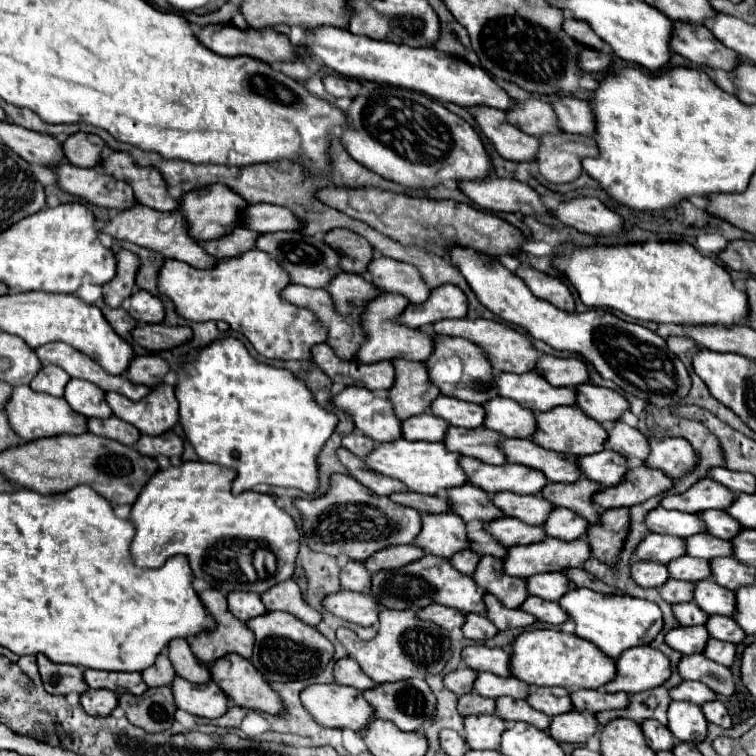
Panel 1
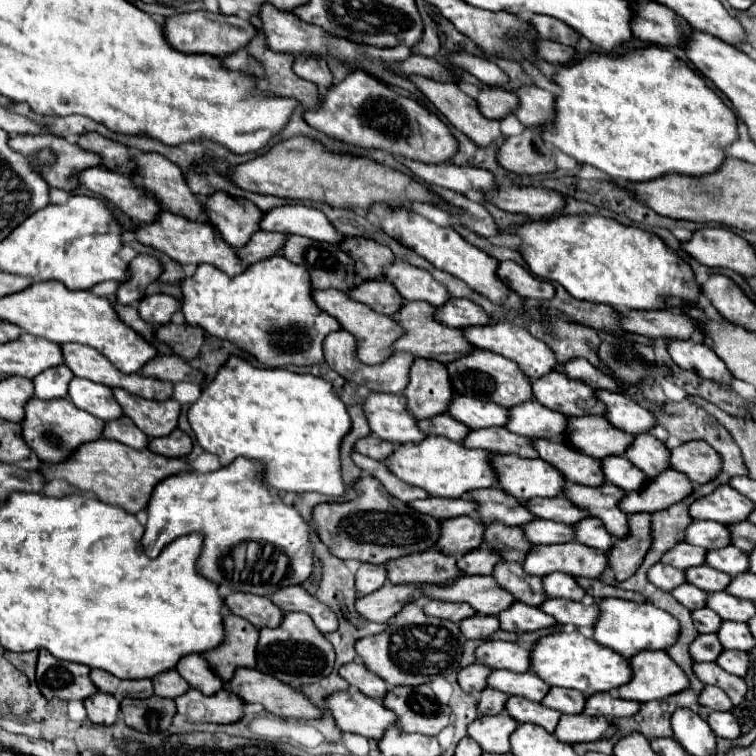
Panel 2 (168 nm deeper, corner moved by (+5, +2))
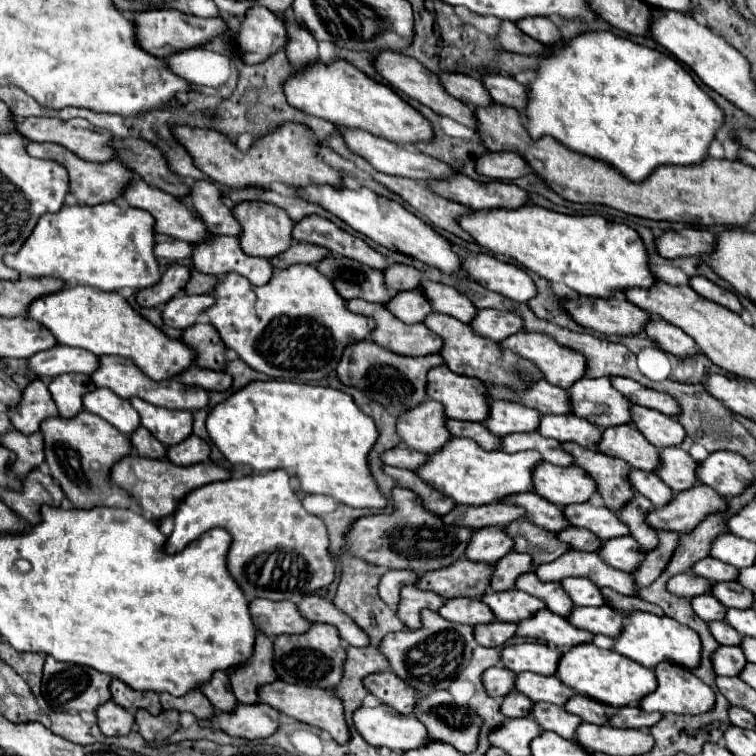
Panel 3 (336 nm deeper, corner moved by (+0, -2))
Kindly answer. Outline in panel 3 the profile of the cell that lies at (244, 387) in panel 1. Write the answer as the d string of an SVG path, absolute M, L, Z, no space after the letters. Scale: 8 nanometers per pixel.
M250 381L210 411L206 419L206 429L212 443L220 449L230 465L246 463L254 471L284 469L298 481L298 487L304 493L330 495L338 503L348 507L386 507L386 497L380 495L368 469L368 451L378 437L376 425L356 407L354 399L348 393L332 387L294 381Z

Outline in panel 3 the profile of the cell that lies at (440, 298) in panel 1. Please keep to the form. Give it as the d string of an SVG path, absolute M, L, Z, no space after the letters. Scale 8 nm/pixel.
M478 309L474 319L470 321L470 327L476 335L502 341L512 333L522 331L520 317L512 315L510 311L498 311L498 309Z

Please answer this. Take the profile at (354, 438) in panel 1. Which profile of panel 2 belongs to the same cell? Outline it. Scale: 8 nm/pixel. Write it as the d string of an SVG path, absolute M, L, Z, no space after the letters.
M369 435L369 437L359 439L359 441L355 443L355 451L361 453L361 455L367 455L367 457L371 457L371 459L385 461L385 459L395 451L395 443L383 441L383 439L379 439L377 435Z

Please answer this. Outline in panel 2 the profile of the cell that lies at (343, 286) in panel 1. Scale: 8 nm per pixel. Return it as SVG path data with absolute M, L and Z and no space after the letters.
M385 279L365 281L359 287L355 287L353 291L349 291L349 295L355 301L361 301L361 303L369 305L373 311L389 315L389 317L395 315L399 311L399 307L403 307L403 297Z

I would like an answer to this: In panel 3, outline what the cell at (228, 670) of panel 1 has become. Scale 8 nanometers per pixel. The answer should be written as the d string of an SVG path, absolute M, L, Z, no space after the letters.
M274 681L274 683L268 683L264 687L258 689L258 697L260 701L268 703L270 707L274 707L276 711L280 713L286 713L288 717L294 717L306 725L312 725L312 727L318 727L326 733L330 733L332 739L336 739L338 743L346 743L348 741L348 727L346 727L346 721L344 721L344 709L342 709L342 701L326 691L326 689L314 689L314 687L300 687L300 685L290 685L290 683L284 683L284 681Z

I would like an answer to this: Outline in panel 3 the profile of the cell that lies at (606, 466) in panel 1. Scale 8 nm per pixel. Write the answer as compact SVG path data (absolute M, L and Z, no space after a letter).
M632 469L628 473L628 481L632 483L632 487L638 493L648 497L656 507L662 507L662 503L668 503L668 499L672 499L672 495L674 495L670 487L664 487L662 479L656 479L656 473Z

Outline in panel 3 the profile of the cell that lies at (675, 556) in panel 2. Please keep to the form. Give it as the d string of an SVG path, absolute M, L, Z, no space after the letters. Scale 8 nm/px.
M704 557L692 565L692 573L708 581L732 581L736 579L736 567L722 563L714 557Z

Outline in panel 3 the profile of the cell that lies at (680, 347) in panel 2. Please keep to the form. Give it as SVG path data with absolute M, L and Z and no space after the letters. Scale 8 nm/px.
M652 319L652 323L648 323L648 327L644 327L644 331L666 353L672 353L676 357L698 355L698 347L696 347L694 339L664 319Z

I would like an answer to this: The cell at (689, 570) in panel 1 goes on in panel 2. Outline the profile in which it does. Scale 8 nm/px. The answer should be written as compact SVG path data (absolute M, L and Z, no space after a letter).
M701 565L701 567L691 567L685 571L687 573L687 581L707 593L711 591L725 591L727 583L731 583L731 577L727 577L721 571L715 571L709 565Z

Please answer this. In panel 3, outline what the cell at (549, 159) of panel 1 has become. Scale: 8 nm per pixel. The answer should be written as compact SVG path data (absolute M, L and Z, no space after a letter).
M502 151L502 153L486 153L476 161L476 171L492 177L492 179L518 179L530 173L530 165L524 161L520 153Z

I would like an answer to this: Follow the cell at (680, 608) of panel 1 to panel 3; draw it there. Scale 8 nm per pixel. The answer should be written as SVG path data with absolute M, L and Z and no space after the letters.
M710 621L708 627L720 645L738 645L742 639L742 635L734 627L730 627L726 621Z

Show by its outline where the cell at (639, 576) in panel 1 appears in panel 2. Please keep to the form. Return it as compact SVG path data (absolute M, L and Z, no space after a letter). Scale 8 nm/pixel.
M657 563L649 569L649 581L663 589L663 591L673 591L675 587L683 585L687 579L685 579L685 571L681 569L675 569L671 565L663 565L663 563Z

